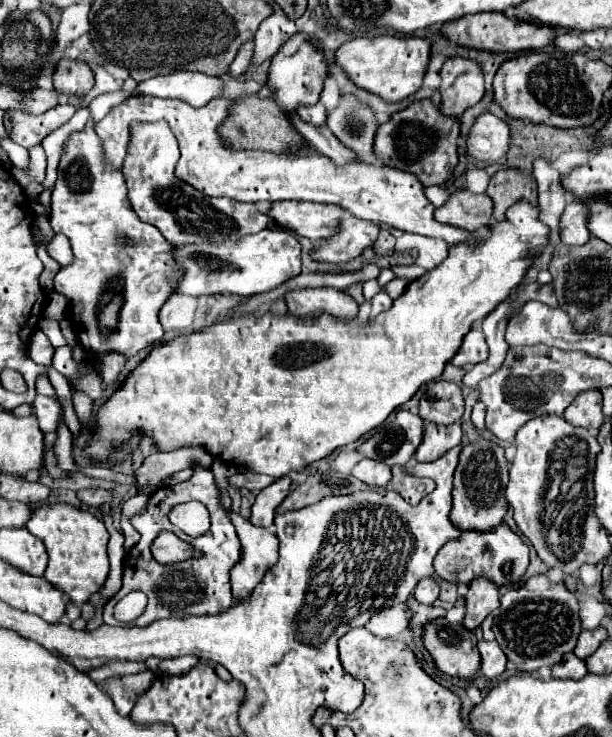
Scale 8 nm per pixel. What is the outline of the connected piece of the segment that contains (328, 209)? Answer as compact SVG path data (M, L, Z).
M276 201L266 213L276 221L278 227L294 231L296 235L308 239L326 239L336 233L342 207L324 205L324 203L308 203L308 201Z

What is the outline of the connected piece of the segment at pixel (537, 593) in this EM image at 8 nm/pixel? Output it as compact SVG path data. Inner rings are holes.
M534 575L520 587L510 589L500 597L500 609L494 617L492 631L508 661L512 661L518 671L530 673L542 665L552 667L576 647L582 631L578 601L574 593L564 587L564 583L550 583L546 575Z

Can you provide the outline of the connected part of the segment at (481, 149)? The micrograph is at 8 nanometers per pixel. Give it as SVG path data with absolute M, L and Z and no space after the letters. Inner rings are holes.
M492 113L478 115L468 139L466 139L466 151L470 157L484 161L484 163L496 163L506 151L510 141L510 129L506 121Z

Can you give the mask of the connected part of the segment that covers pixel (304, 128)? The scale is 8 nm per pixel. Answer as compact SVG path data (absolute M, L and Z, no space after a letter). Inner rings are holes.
M292 115L292 125L316 151L330 157L336 165L344 165L360 159L354 151L348 151L348 147L344 147L344 143L340 143L340 139L336 139L336 135L328 131L328 127L312 127L310 123L302 123L298 115Z

